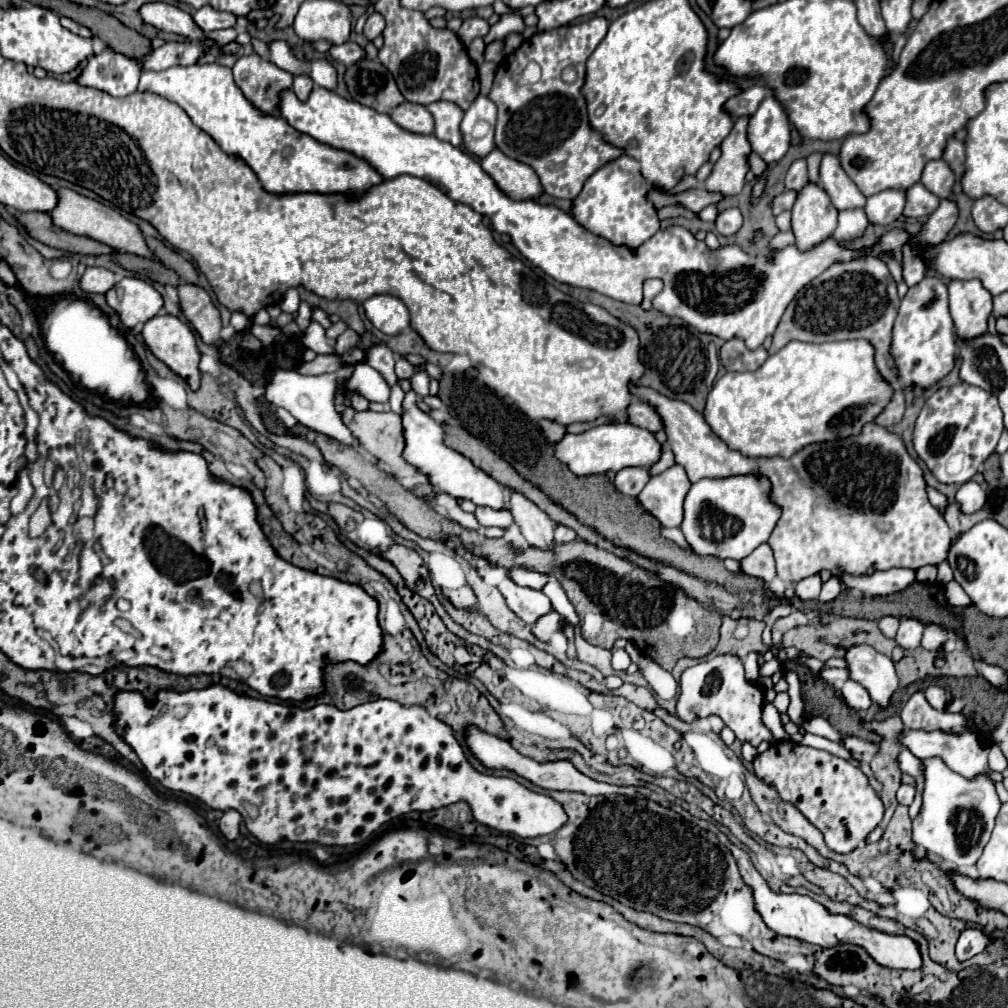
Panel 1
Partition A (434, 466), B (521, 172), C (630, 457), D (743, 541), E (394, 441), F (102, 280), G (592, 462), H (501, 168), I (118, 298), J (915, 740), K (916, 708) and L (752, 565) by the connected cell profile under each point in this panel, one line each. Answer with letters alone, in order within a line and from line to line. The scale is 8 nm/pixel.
A
B H
C G
D
E
F
I
J
K
L

